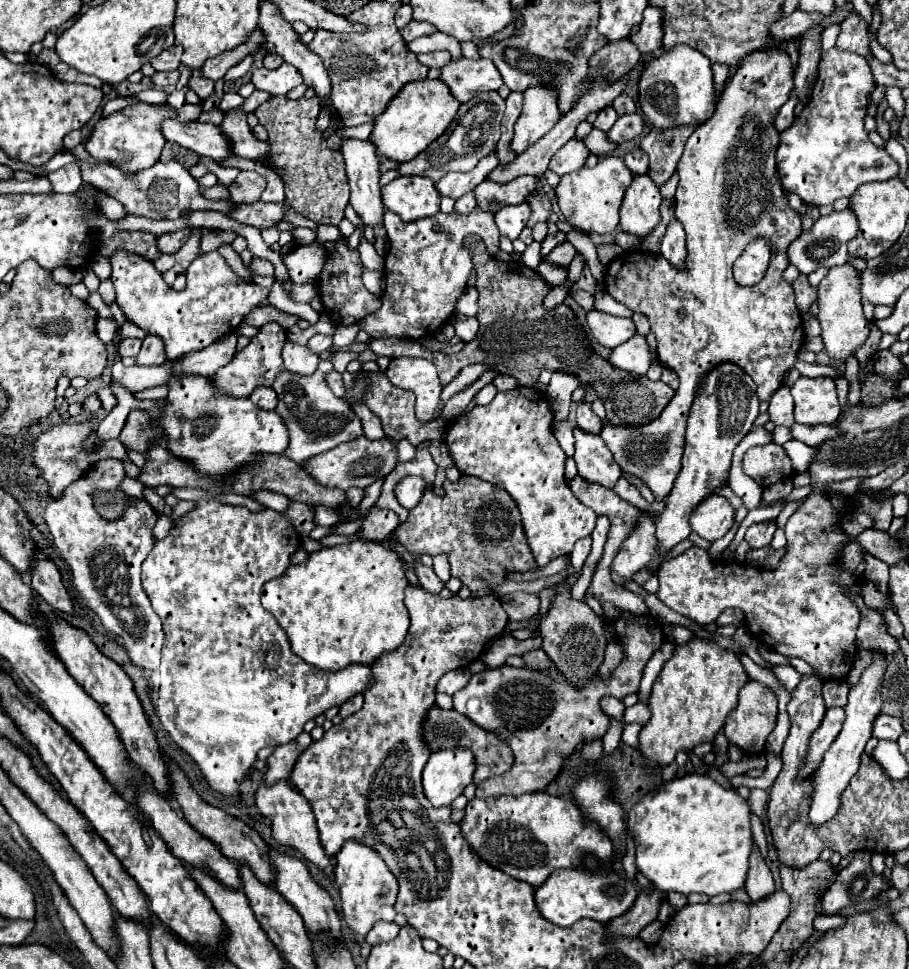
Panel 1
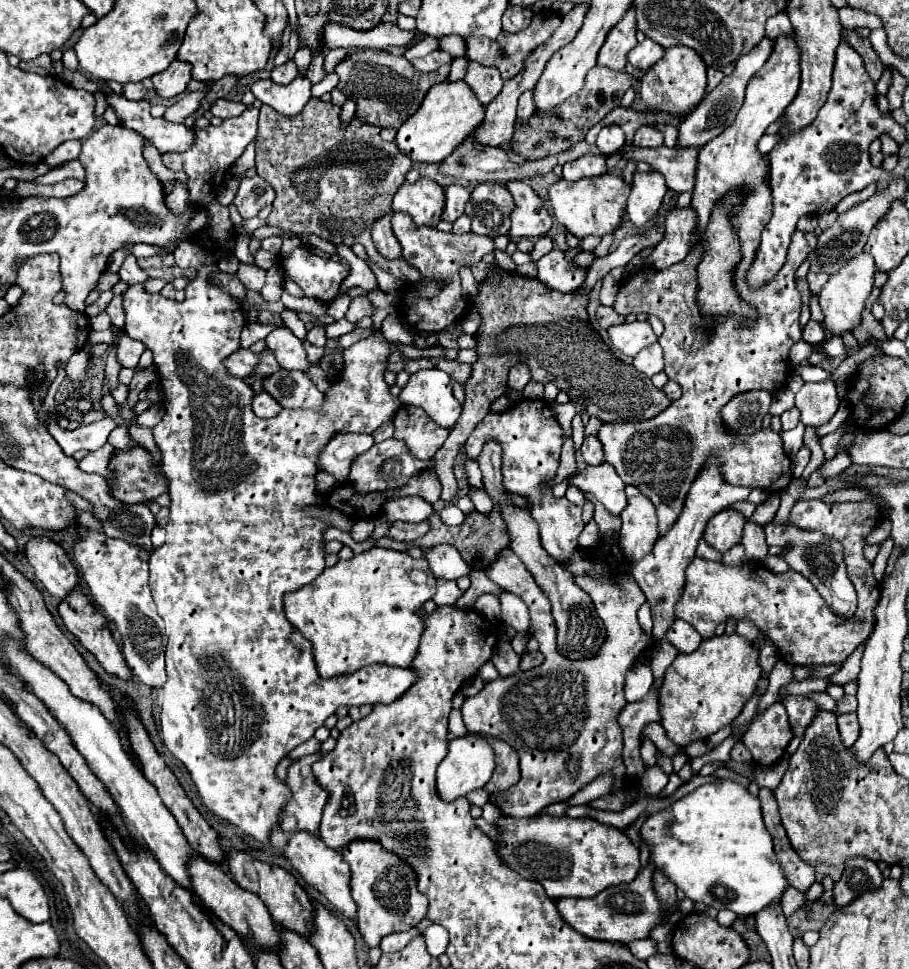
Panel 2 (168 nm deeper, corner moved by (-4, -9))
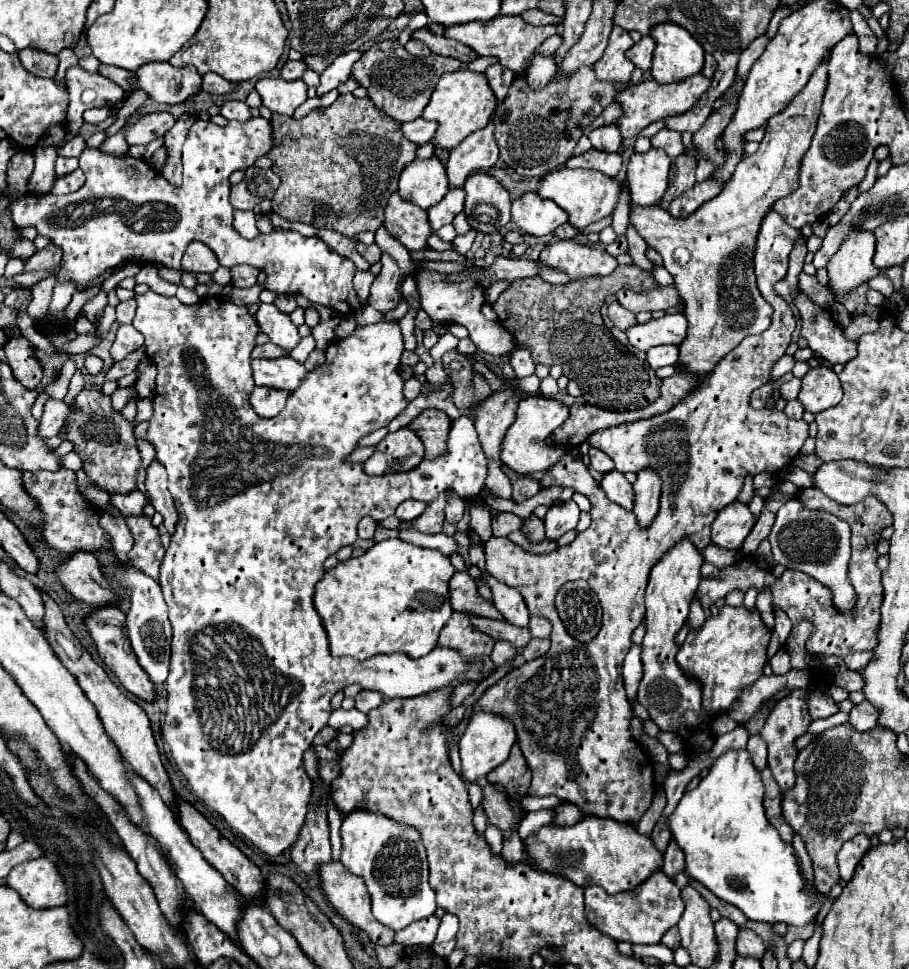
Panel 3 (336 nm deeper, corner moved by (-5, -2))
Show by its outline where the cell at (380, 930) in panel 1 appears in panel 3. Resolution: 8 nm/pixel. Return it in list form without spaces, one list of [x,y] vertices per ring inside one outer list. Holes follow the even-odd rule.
[[[429,916],[425,920],[417,920],[413,924],[409,924],[407,928],[403,928],[401,932],[395,934],[395,942],[401,946],[431,946],[435,936],[437,936],[437,926],[439,926],[439,918],[437,916]]]

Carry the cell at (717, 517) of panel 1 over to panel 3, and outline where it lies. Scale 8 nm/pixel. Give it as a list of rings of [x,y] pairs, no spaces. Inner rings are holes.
[[[735,500],[717,514],[711,528],[713,544],[727,550],[739,550],[753,526],[755,526],[755,516],[749,510],[749,506]]]

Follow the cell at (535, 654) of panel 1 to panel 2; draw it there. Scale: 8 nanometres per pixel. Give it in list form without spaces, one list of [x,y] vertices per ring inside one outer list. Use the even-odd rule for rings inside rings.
[[[526,651],[526,653],[522,655],[520,669],[532,669],[532,667],[540,667],[542,663],[544,663],[544,655],[542,655],[540,651],[534,651],[534,653]]]

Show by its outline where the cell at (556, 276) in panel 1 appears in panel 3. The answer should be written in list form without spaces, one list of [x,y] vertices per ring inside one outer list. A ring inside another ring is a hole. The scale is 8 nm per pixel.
[[[573,240],[549,244],[539,258],[543,264],[565,272],[571,280],[583,276],[607,276],[617,268],[617,260],[601,246],[585,246]]]

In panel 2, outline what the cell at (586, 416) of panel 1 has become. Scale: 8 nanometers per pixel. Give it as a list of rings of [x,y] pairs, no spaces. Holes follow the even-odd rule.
[[[596,435],[586,437],[584,443],[582,443],[582,447],[580,447],[580,451],[582,451],[582,457],[584,457],[584,461],[588,465],[600,465],[600,463],[604,463],[604,451],[602,451],[600,439]]]

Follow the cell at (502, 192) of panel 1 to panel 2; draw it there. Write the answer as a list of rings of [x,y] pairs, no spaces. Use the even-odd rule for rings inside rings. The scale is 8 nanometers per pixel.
[[[480,183],[466,205],[466,215],[472,217],[472,231],[478,235],[506,235],[506,223],[514,209],[512,195],[500,183]]]

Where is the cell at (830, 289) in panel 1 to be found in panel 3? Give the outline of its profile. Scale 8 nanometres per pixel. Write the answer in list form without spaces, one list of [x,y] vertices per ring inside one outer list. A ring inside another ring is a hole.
[[[853,230],[845,244],[833,254],[827,264],[831,278],[831,290],[835,296],[843,296],[863,282],[869,282],[879,274],[873,266],[875,236],[867,230]]]

